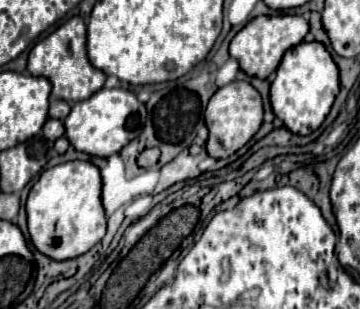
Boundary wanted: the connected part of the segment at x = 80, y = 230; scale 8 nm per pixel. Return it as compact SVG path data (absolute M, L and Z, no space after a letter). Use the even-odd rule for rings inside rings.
M68 161L46 169L26 201L28 233L34 247L56 261L74 259L90 251L106 233L106 213L100 195L100 169L90 161Z

